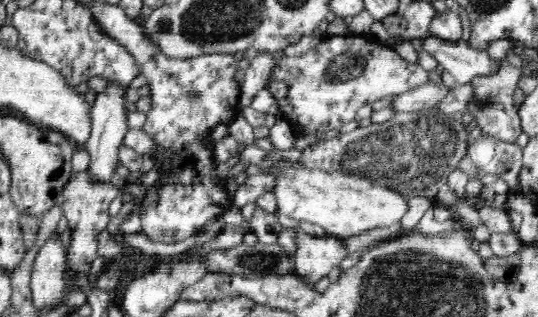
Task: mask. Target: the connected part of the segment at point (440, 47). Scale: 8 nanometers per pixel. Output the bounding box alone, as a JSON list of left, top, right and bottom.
[415,34,503,85]

